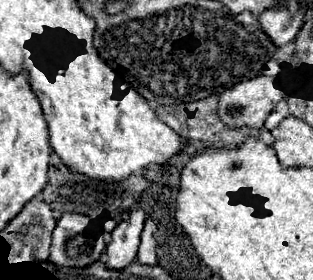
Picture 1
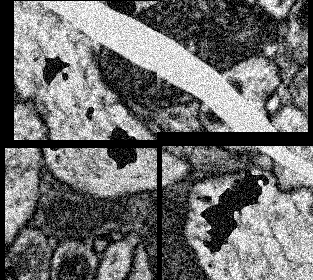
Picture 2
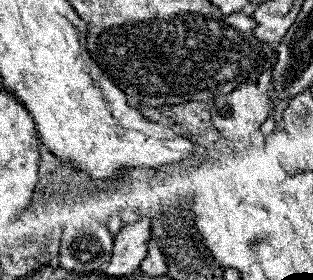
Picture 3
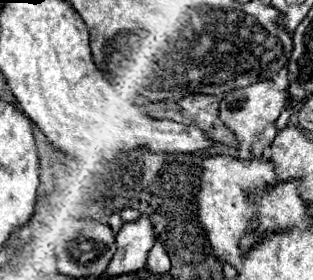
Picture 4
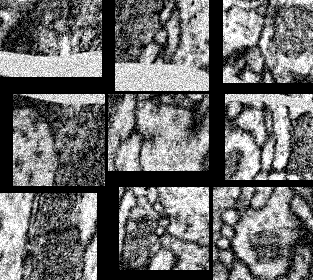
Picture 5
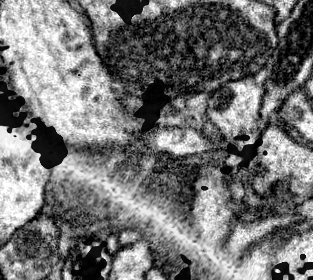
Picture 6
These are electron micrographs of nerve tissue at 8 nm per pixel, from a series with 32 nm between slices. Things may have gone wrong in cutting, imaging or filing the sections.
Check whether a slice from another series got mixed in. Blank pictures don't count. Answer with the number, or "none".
5

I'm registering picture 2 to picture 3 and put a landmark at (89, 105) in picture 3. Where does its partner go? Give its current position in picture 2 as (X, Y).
(96, 121)

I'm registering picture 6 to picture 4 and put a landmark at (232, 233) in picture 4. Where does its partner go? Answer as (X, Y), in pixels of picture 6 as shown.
(225, 233)

